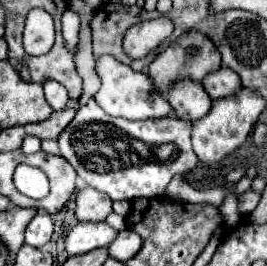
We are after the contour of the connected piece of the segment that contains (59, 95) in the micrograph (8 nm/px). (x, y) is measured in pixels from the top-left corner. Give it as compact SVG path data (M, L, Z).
M49 79L47 83L43 83L43 87L45 87L45 97L55 111L61 111L69 105L67 91L65 91L65 87L61 87L61 83L55 83L53 79Z

